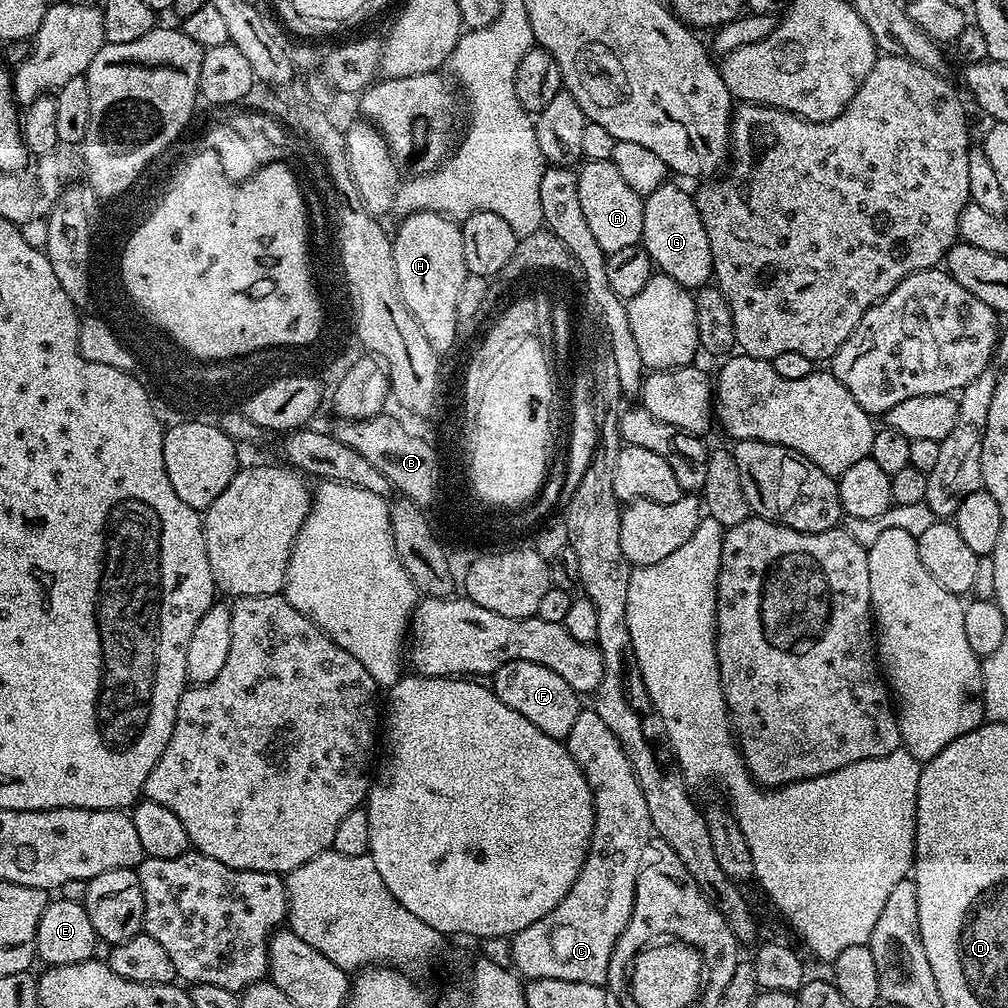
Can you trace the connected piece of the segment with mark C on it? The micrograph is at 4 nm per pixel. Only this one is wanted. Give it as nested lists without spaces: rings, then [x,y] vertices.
[[[581,710],[570,730],[566,747],[592,792],[592,840],[578,878],[562,902],[538,922],[511,937],[511,967],[525,981],[565,980],[603,985],[620,928],[633,923],[636,883],[648,841],[653,839],[652,819],[642,798],[638,778],[618,738],[595,710]]]

